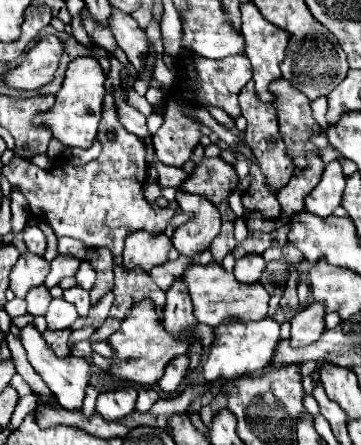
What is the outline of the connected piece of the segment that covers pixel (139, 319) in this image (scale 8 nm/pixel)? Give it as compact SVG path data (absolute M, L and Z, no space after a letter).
M144 298L126 316L120 330L110 336L110 346L116 350L112 358L110 374L120 380L132 380L142 386L150 386L162 378L166 364L180 354L186 354L186 338L174 338L164 328L164 322L158 318L158 308L154 306L152 298Z

